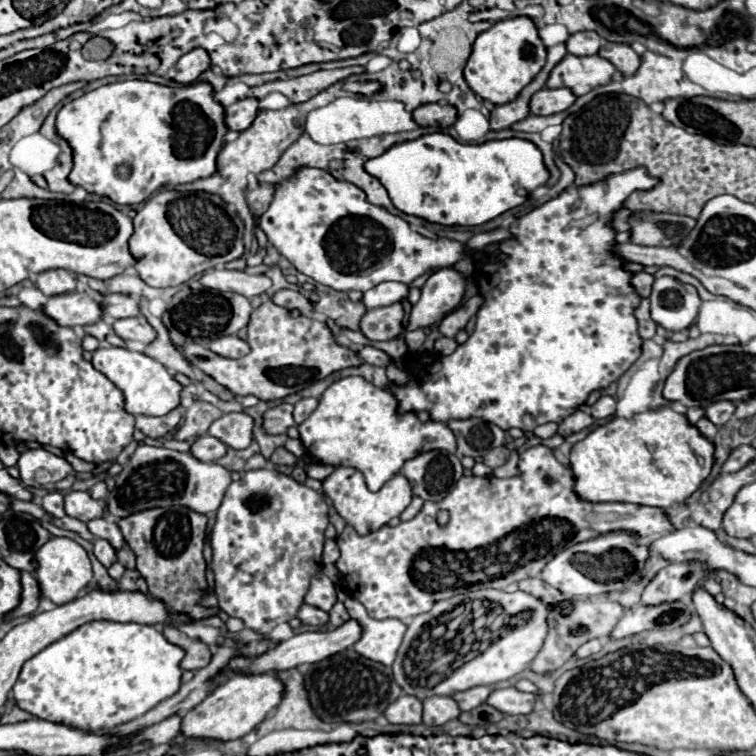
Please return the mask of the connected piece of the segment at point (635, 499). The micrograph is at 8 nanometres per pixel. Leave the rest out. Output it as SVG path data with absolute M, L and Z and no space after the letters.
M660 407L632 419L614 417L572 447L570 463L576 491L592 501L624 501L666 509L684 503L702 487L714 467L714 441L704 437L686 415Z

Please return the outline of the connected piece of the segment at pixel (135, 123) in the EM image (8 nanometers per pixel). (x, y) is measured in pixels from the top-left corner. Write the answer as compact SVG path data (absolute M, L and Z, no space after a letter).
M142 79L110 83L68 101L56 117L56 129L74 149L74 169L68 179L90 193L110 197L118 205L142 203L162 185L192 183L218 173L218 153L224 147L224 135L230 131L224 107L214 99L210 83L166 87Z

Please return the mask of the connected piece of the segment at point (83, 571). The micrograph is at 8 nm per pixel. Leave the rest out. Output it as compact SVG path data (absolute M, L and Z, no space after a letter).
M52 537L44 547L40 547L40 551L36 551L36 561L36 579L40 583L42 599L50 599L58 605L76 599L92 579L92 565L88 553L84 551L84 547L80 547L76 541L68 537Z

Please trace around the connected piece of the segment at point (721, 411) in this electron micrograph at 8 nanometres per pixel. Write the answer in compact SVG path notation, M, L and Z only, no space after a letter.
M722 399L722 401L716 401L716 403L708 405L704 415L706 415L712 423L716 423L716 425L724 425L726 421L730 421L730 417L734 415L734 411L736 411L736 405L734 405L732 401Z

